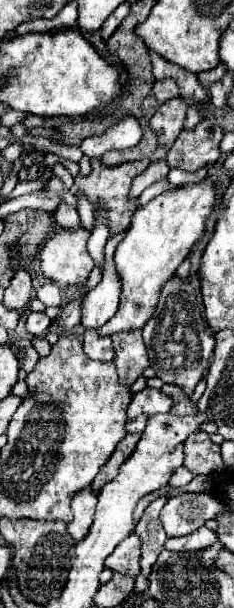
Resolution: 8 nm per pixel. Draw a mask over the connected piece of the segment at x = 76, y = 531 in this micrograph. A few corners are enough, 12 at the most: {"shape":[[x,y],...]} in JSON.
{"shape":[[84,487],[72,499],[68,533],[80,541],[94,521],[96,493]]}

